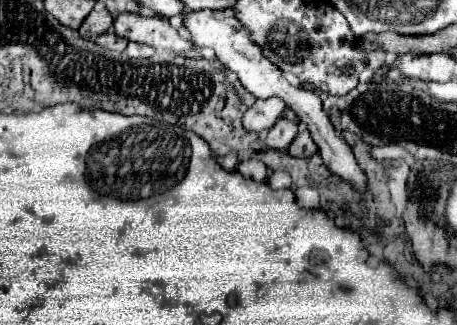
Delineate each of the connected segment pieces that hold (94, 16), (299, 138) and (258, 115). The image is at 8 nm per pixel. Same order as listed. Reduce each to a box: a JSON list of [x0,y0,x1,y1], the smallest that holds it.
[[79,10,113,40],[287,130,317,158],[243,96,285,132]]

